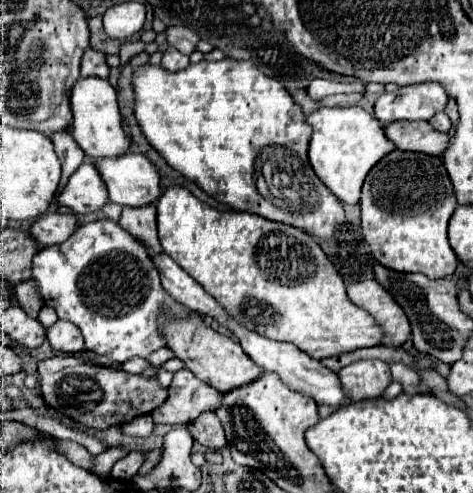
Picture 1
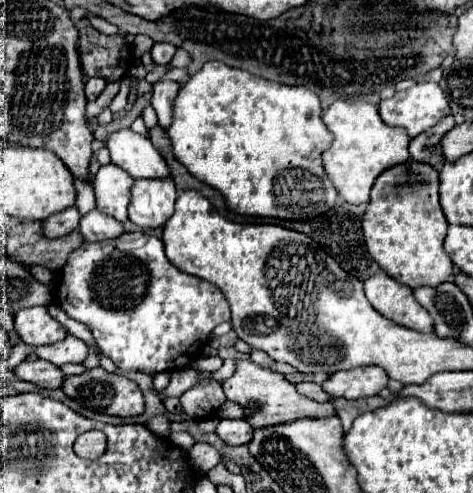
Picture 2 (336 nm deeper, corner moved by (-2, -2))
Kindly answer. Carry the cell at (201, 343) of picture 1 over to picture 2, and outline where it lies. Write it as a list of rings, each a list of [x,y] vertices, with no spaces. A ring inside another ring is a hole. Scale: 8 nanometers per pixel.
[[[249,359],[237,361],[235,375],[229,377],[227,381],[223,381],[223,391],[225,391],[229,401],[235,401],[235,403],[239,403],[243,407],[245,419],[253,429],[291,423],[295,419],[303,419],[303,417],[329,417],[329,415],[335,415],[335,407],[333,407],[331,401],[317,403],[317,401],[307,399],[305,395],[297,393],[295,385],[291,385],[285,379],[285,375],[263,369],[263,367],[255,365]]]

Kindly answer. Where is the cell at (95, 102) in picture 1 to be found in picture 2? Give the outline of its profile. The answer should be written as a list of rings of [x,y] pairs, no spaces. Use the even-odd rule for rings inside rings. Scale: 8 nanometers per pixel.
[[[131,129],[113,133],[107,141],[107,149],[111,153],[111,161],[135,179],[159,179],[171,175],[165,159],[153,147],[151,139],[137,135]]]

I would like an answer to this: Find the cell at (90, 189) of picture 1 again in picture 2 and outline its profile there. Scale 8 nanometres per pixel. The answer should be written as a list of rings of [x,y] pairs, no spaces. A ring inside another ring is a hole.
[[[113,163],[101,165],[101,169],[93,177],[97,209],[101,213],[107,213],[107,215],[115,217],[117,221],[125,223],[133,181],[135,179],[121,167],[117,167]]]

